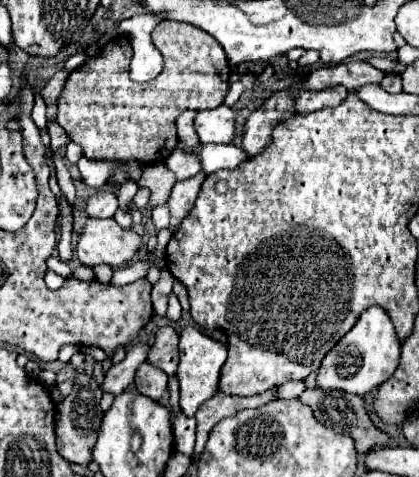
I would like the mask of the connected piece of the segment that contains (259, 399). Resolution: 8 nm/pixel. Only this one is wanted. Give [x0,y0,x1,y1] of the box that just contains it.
[193,386,277,460]

